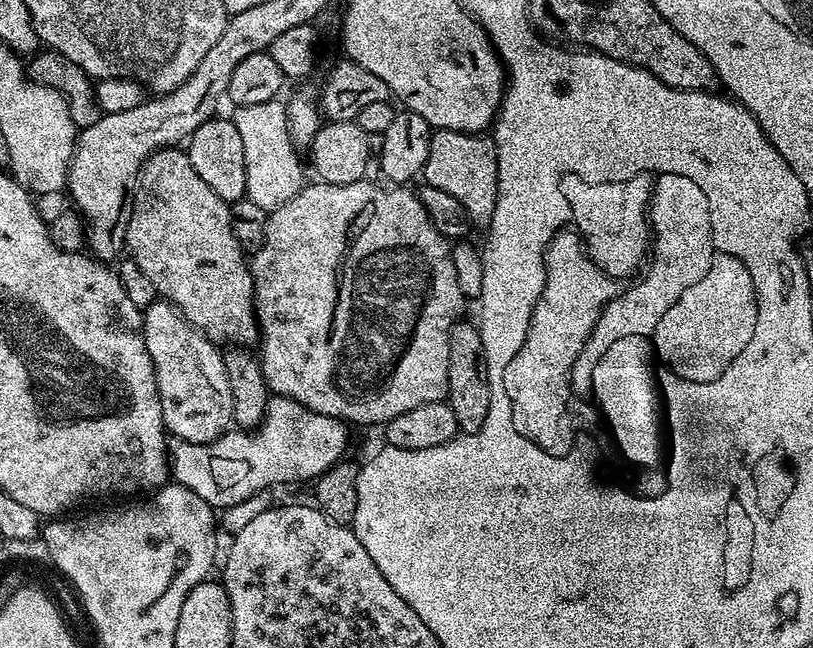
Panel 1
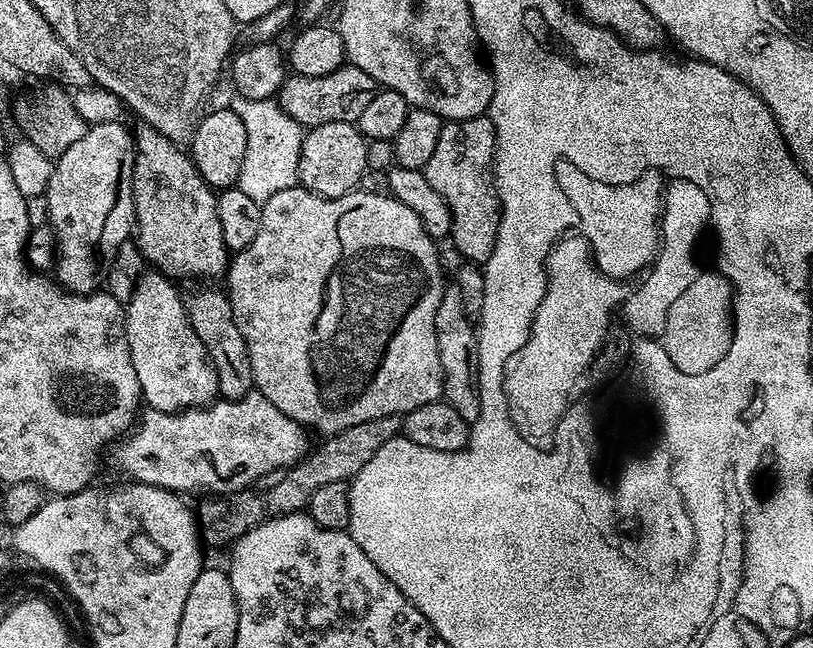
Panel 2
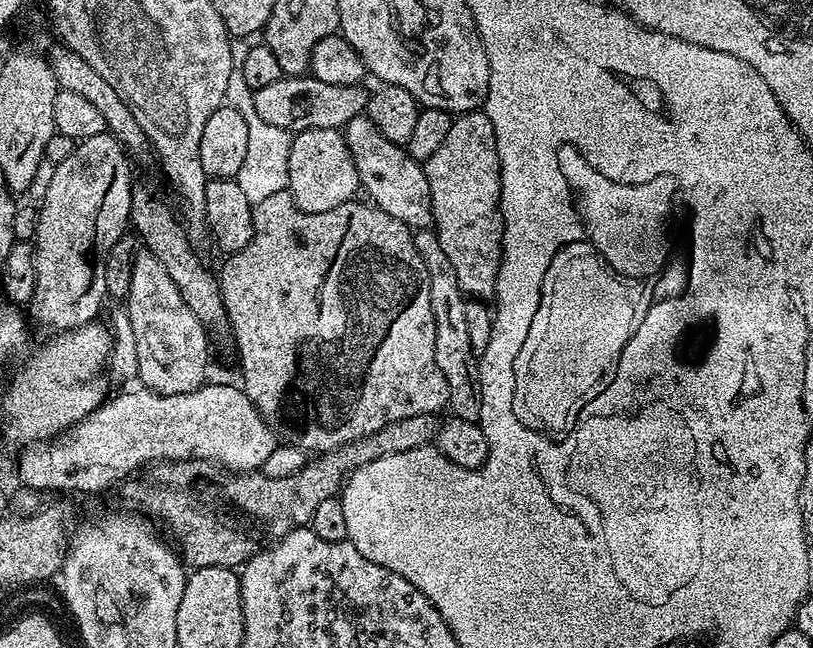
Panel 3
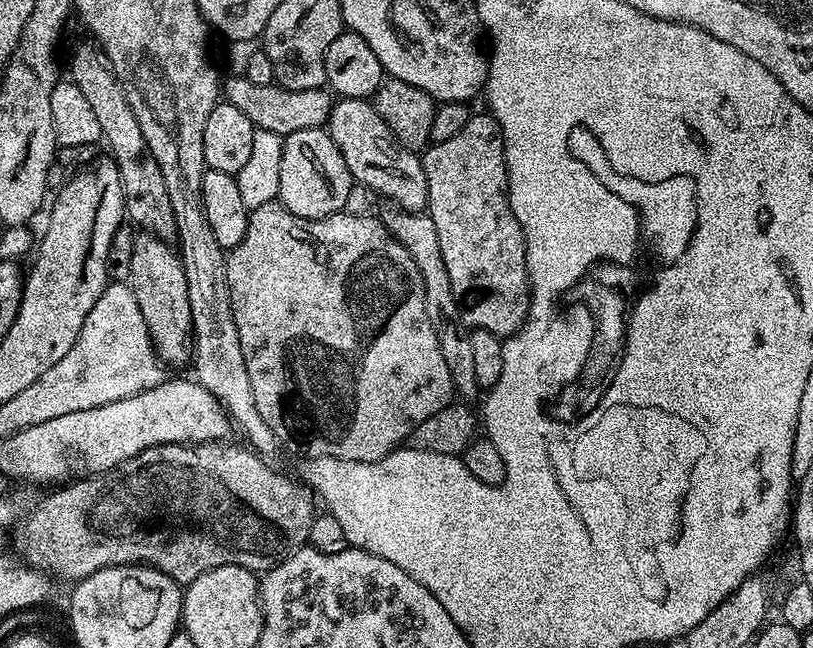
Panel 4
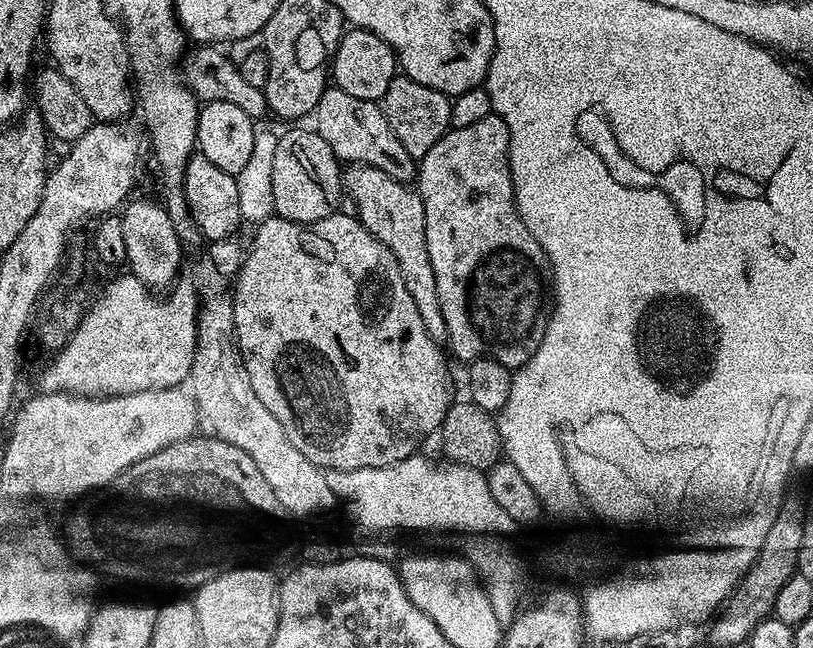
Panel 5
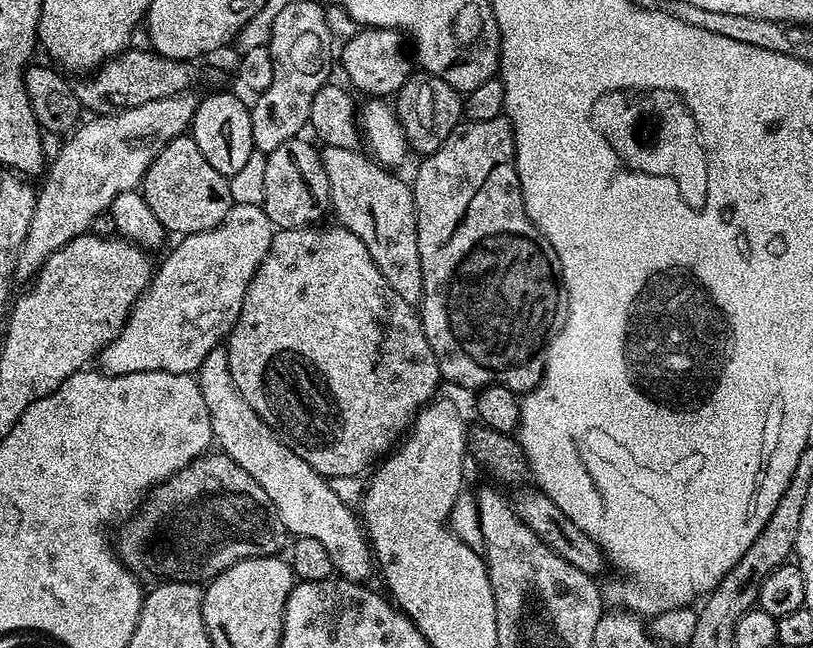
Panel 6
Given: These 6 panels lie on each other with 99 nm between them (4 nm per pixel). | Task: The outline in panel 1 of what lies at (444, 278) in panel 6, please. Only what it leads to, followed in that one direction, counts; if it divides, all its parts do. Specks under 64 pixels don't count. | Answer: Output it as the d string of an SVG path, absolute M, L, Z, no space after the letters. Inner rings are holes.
M437 128L430 138L430 154L426 154L426 166L422 173L424 184L434 186L438 190L446 190L446 194L454 194L462 206L466 206L468 219L473 225L487 226L494 218L494 206L498 202L498 158L496 142L491 135L459 132Z

